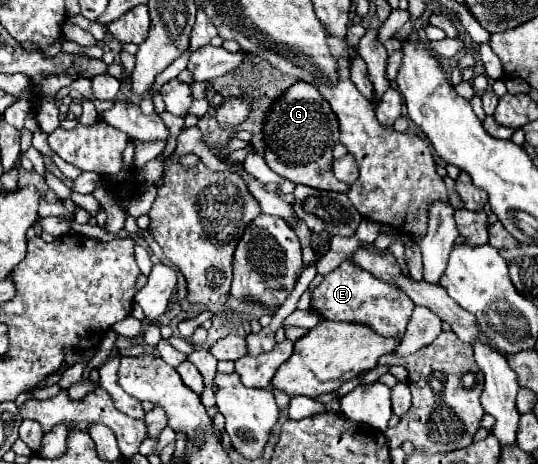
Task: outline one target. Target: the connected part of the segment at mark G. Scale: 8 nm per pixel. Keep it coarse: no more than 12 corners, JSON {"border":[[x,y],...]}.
{"border":[[296,82],[264,122],[278,176],[346,192],[332,174],[340,128],[316,86]]}

